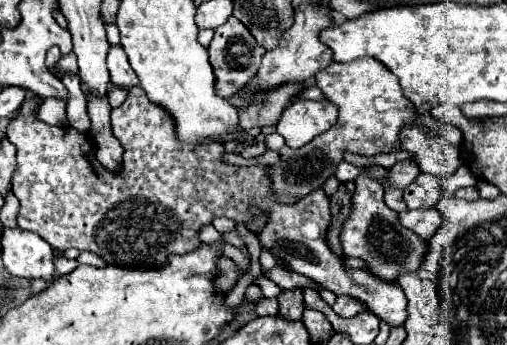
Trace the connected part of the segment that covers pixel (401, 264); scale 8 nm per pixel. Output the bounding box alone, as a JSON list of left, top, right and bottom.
[339,174,427,282]

